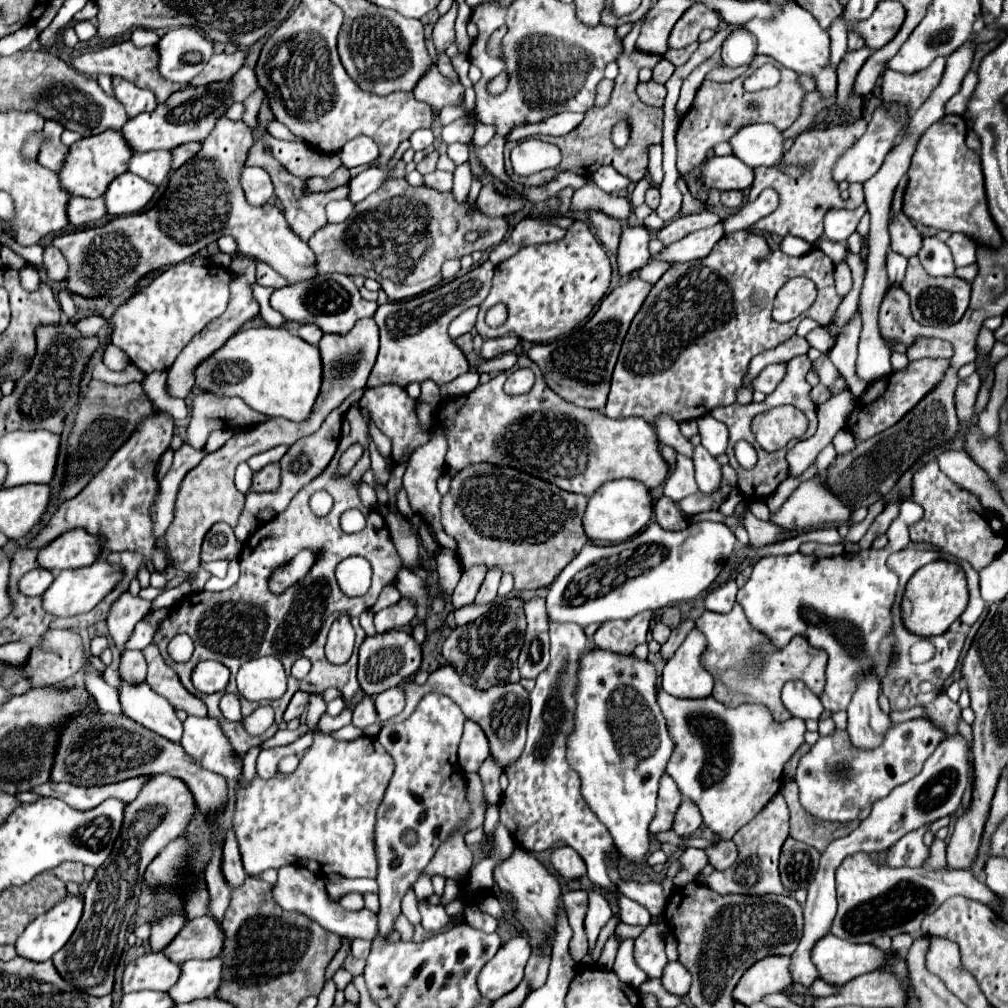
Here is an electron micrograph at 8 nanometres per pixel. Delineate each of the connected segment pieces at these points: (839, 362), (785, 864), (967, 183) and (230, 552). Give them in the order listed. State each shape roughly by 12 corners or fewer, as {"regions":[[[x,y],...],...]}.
{"regions":[[[859,314],[841,332],[829,360],[849,382],[859,398],[867,384],[853,376],[857,340],[861,332]],[[787,838],[779,860],[791,892],[807,888],[821,852]],[[947,114],[919,140],[903,212],[999,248],[981,156]],[[229,524],[205,534],[203,562],[237,560],[239,546]]]}

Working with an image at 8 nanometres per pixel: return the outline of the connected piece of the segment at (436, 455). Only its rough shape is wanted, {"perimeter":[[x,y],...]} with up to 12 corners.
{"perimeter":[[439,430],[407,464],[403,488],[415,514],[443,548],[457,544],[441,528],[437,480],[447,440]]}

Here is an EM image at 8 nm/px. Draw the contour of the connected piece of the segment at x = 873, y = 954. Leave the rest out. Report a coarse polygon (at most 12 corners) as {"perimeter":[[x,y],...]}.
{"perimeter":[[825,934],[811,948],[819,978],[841,986],[885,952]]}

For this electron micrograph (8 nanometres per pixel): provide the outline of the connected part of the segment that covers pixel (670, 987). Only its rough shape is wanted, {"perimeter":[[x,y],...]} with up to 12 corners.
{"perimeter":[[669,962],[661,982],[675,996],[687,996],[691,976],[681,962]]}

